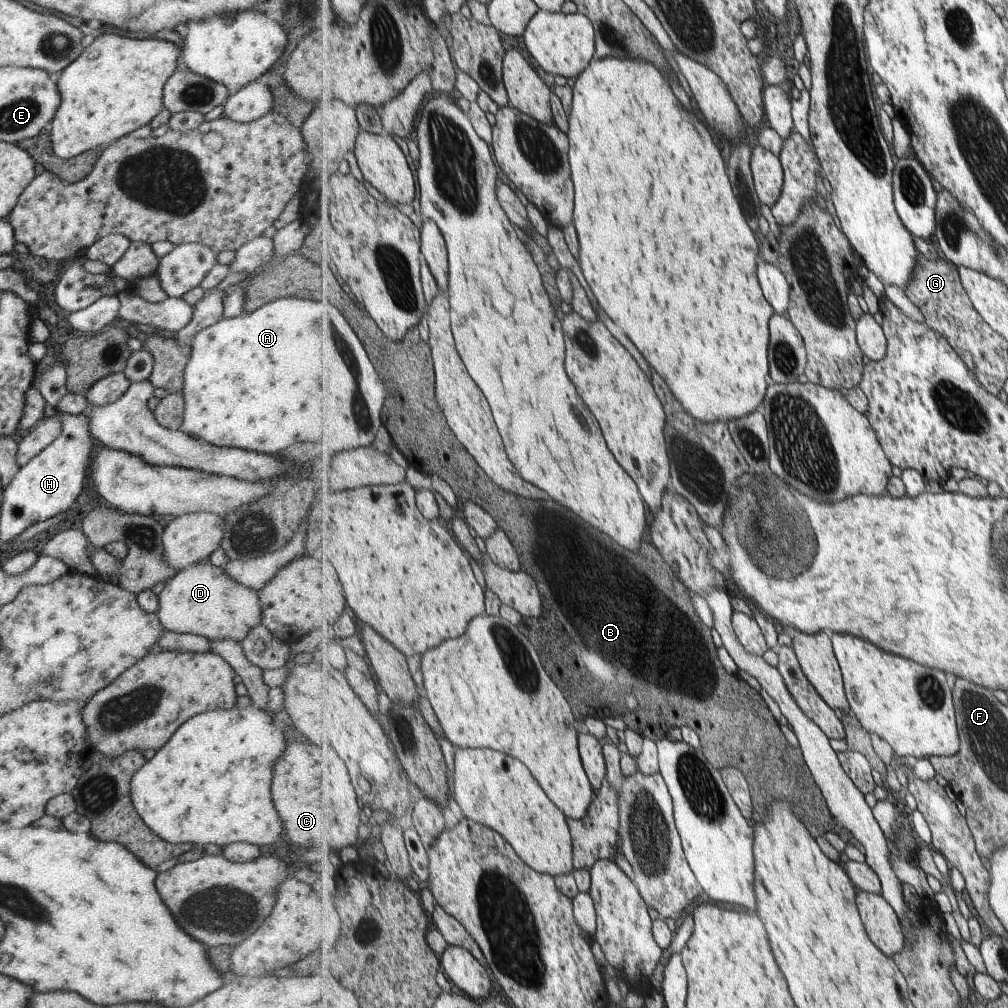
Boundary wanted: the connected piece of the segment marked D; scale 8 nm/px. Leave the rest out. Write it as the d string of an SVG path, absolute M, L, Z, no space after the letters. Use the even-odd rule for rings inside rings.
M211 564L191 565L181 569L172 578L163 582L163 589L157 593L155 618L165 631L198 635L205 639L229 638L239 643L247 630L261 625L259 596L255 590L241 586L231 580L219 567Z

